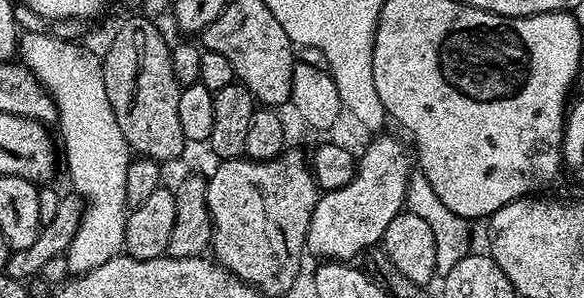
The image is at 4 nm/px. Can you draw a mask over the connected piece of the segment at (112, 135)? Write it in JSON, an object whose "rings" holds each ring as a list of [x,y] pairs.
{"rings":[[[25,32],[18,37],[16,52],[21,65],[39,79],[57,105],[56,125],[61,126],[59,142],[63,147],[63,166],[64,169],[65,166],[69,169],[69,178],[74,186],[72,189],[85,204],[79,232],[75,232],[75,240],[71,240],[65,254],[70,275],[73,276],[99,268],[99,264],[107,264],[107,260],[118,257],[124,251],[127,168],[131,161],[130,146],[115,122],[115,115],[107,98],[106,85],[103,82],[102,55],[80,46],[81,44],[77,40],[59,38],[52,32]]]}

